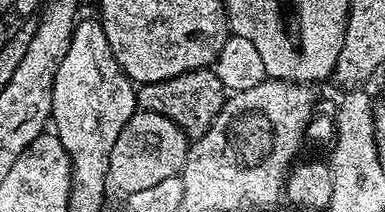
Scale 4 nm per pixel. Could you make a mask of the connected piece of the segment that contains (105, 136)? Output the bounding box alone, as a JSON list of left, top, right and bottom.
[51,18,138,196]

